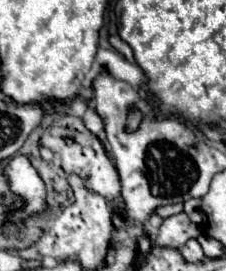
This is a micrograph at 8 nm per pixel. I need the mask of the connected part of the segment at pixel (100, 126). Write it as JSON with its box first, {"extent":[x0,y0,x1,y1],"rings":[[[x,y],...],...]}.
{"extent":[83,108,105,134],"rings":[[[89,108],[87,112],[85,112],[85,116],[83,116],[83,122],[85,122],[85,126],[93,132],[93,134],[99,134],[99,132],[105,132],[105,124],[101,122],[101,118]]]}

